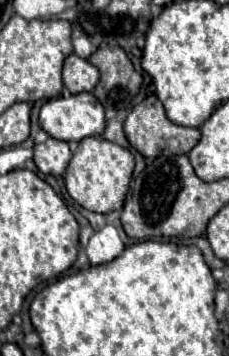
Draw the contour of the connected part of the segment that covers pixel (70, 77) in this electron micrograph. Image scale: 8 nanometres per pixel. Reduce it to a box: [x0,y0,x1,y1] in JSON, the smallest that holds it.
[63,54,99,92]

